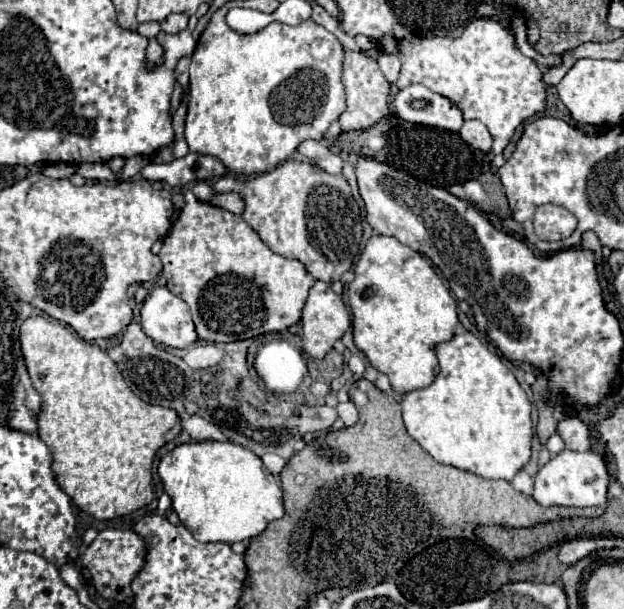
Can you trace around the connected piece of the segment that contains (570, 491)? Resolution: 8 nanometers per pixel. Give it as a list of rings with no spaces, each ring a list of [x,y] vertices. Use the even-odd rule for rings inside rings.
[[[564,449],[536,473],[536,485],[532,497],[544,507],[550,505],[596,507],[606,505],[606,489],[608,489],[608,471],[602,455],[594,451],[578,453]]]

